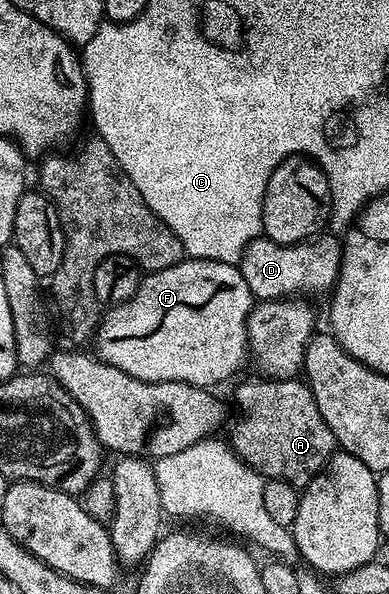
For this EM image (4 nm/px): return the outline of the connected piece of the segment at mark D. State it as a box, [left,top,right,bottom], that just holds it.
[238,235,344,302]

